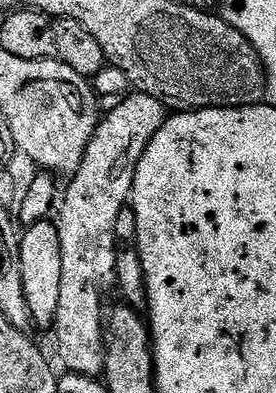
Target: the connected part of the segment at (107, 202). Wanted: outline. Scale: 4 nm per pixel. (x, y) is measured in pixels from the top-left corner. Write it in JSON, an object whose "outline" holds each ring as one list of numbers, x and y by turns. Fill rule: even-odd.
{"outline":[[146,92,128,93,117,102,117,107,107,108,106,114,96,127,94,137,86,149,82,165,75,175,67,180,68,188,63,188,62,202,58,207,60,219,55,220,62,241,62,293,58,297,58,313,54,324,56,331,56,351,64,362,63,370,74,375,90,375,100,377,106,365,106,307,104,311,104,290,113,286,116,278,116,226,118,213,132,198,134,173,138,169,138,161,142,161,142,153,146,153,146,145,162,129,166,118,166,106,163,101,148,96]]}

